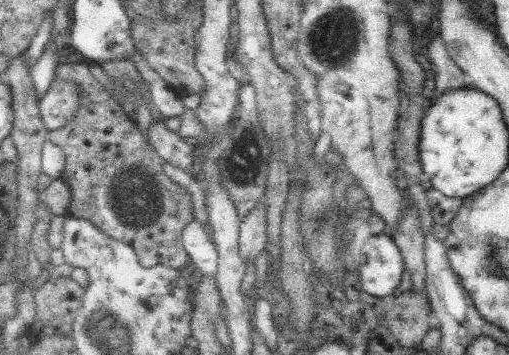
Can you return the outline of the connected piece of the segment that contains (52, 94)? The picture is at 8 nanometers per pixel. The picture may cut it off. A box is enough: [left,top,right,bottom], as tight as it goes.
[38,78,80,131]

